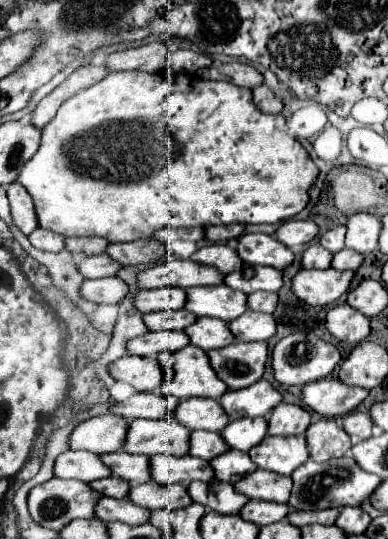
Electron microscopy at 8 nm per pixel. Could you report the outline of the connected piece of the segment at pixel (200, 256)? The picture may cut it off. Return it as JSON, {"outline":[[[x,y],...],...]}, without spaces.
{"outline":[[[212,243],[212,245],[206,245],[202,249],[198,249],[196,253],[190,255],[192,261],[200,263],[200,265],[210,265],[210,267],[216,267],[222,275],[228,275],[232,271],[238,271],[242,269],[242,259],[238,257],[238,253],[224,245],[224,243]]]}

